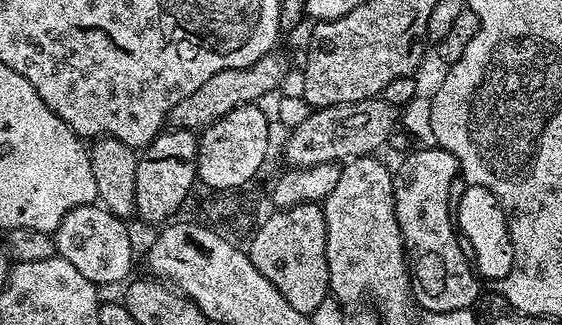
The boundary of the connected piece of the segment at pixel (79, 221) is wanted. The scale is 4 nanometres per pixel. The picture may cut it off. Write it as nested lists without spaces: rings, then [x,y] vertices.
[[[100,203],[79,206],[65,215],[59,222],[57,231],[52,233],[57,244],[57,255],[71,262],[71,266],[75,266],[83,278],[95,285],[120,285],[130,279],[129,271],[133,268],[133,240],[129,237],[129,228],[125,224],[128,223],[122,217],[111,214]]]

